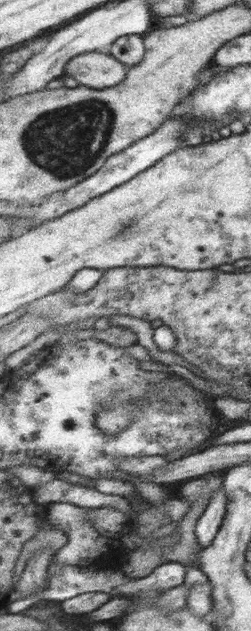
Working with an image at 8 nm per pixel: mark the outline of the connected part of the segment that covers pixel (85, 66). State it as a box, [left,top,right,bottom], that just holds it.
[64,52,130,89]

